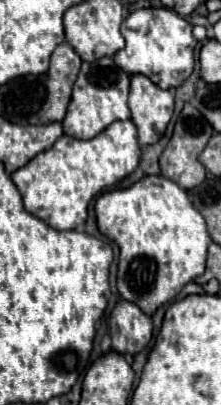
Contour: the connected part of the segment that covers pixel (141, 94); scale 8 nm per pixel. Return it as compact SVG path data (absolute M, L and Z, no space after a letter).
M133 75L129 93L131 119L139 131L139 143L153 145L165 133L173 115L173 93L163 91L149 77Z

